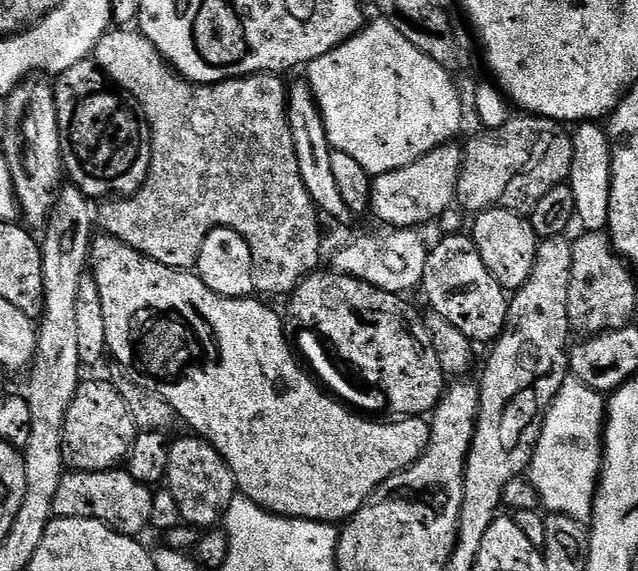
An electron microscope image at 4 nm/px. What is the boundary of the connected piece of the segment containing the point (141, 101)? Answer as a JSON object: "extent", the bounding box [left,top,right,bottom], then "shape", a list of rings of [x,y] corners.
{"extent":[94,28,321,295],"shape":[[[112,28],[98,40],[94,53],[94,61],[101,70],[107,74],[111,82],[117,82],[130,96],[134,96],[137,106],[140,107],[144,121],[148,123],[148,129],[152,131],[152,163],[148,169],[148,178],[142,184],[142,188],[136,194],[128,198],[108,200],[98,210],[98,226],[103,233],[122,240],[130,248],[134,248],[143,258],[154,260],[158,264],[166,264],[166,268],[178,268],[179,270],[192,270],[198,260],[198,252],[202,248],[202,240],[214,229],[215,226],[230,228],[250,244],[250,256],[254,256],[254,280],[256,289],[264,294],[291,295],[292,291],[317,269],[320,262],[320,222],[321,215],[312,202],[310,192],[306,192],[306,184],[302,184],[302,175],[298,170],[298,159],[295,155],[294,136],[290,132],[290,124],[287,118],[287,102],[289,87],[284,84],[284,78],[278,74],[252,74],[249,78],[231,78],[225,82],[219,82],[213,86],[198,86],[194,82],[188,82],[180,77],[146,40],[136,28]]]}

